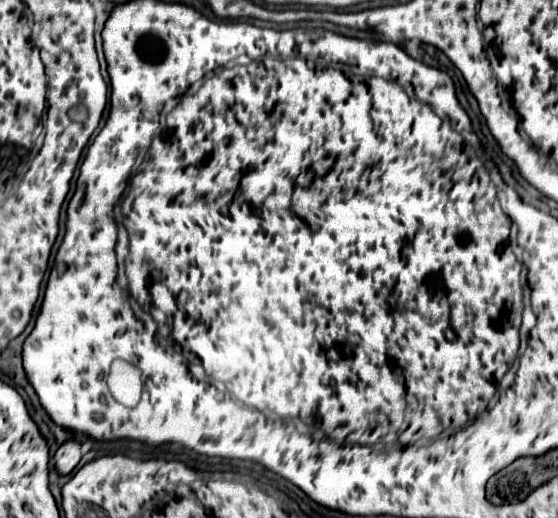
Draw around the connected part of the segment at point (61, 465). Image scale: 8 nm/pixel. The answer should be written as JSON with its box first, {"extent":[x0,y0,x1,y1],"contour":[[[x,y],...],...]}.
{"extent":[54,440,82,476],"contour":[[[70,440],[70,442],[64,442],[64,444],[58,448],[58,452],[54,454],[56,472],[58,472],[60,476],[66,476],[66,474],[70,474],[70,472],[72,472],[72,470],[78,466],[80,458],[82,458],[80,444],[78,444],[78,442],[74,442],[74,440]]]}

